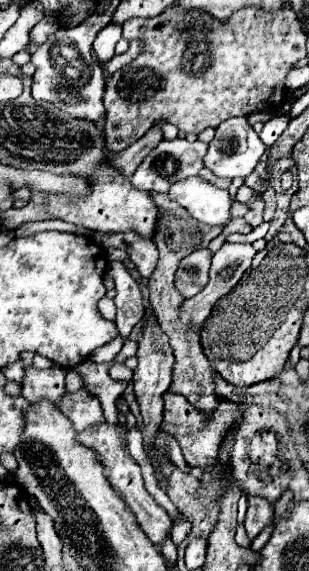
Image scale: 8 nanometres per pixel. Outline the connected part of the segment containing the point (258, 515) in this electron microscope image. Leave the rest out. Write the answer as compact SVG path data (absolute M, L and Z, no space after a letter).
M248 496L248 514L246 514L246 534L250 540L254 540L274 518L274 508L264 500L256 496Z

